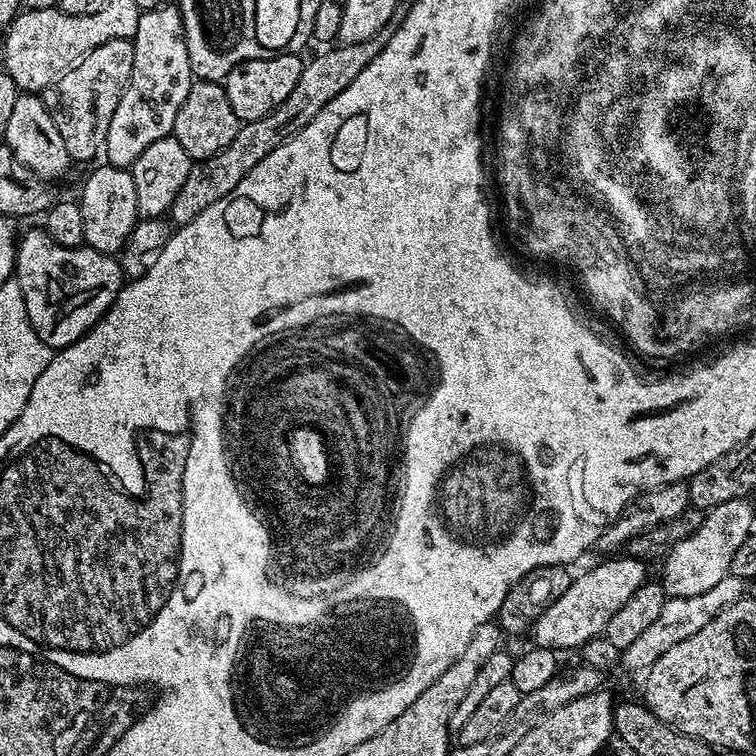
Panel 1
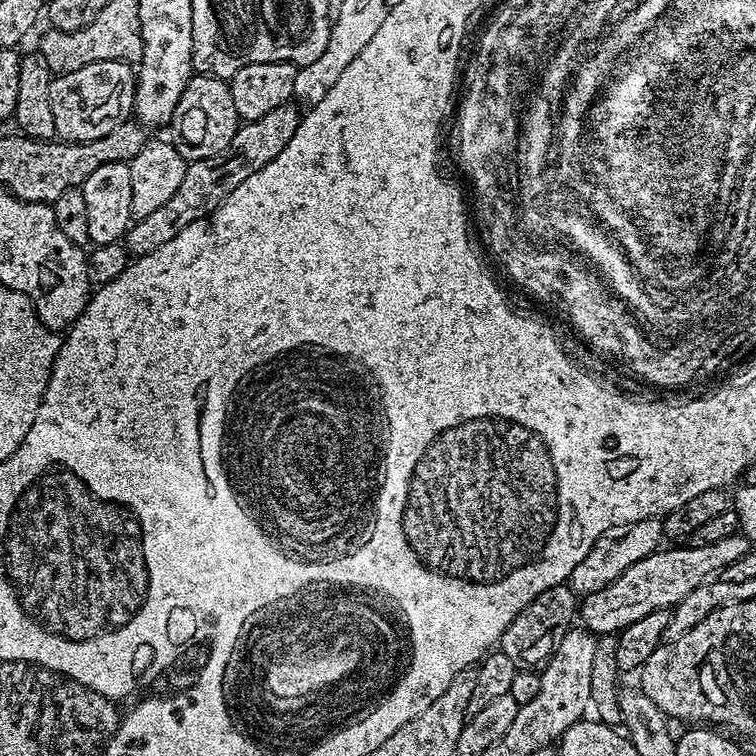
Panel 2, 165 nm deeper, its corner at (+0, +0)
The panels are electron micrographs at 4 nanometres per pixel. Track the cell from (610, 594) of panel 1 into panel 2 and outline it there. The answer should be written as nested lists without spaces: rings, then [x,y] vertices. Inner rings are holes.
[[[743,534],[727,536],[722,542],[713,544],[697,544],[688,548],[680,546],[661,547],[659,551],[634,562],[618,578],[614,578],[600,590],[585,595],[578,604],[578,620],[587,631],[593,634],[612,632],[618,634],[630,622],[638,622],[638,618],[646,618],[646,614],[654,614],[654,610],[675,608],[690,590],[709,583],[723,568],[736,564],[750,548],[750,541]]]

